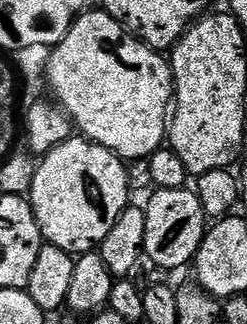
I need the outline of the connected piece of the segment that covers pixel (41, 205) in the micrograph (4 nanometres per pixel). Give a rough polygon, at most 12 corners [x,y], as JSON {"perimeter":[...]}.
{"perimeter":[[71,137],[36,164],[42,240],[92,251],[130,206],[127,167]]}

